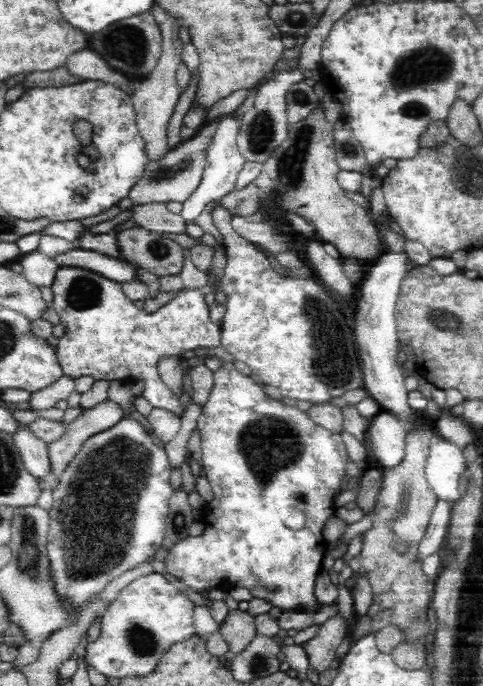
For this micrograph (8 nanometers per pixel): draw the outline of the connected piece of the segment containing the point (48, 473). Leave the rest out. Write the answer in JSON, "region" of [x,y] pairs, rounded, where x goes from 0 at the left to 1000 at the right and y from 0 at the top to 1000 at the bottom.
{"region":[[[43,628],[27,638],[54,687],[77,700],[110,698],[112,685],[93,644],[75,640],[58,628]]]}

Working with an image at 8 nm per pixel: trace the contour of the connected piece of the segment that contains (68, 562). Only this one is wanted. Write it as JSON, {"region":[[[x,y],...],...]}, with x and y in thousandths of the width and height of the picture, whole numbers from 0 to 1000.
{"region":[[[267,608],[178,644],[137,685],[122,691],[101,745],[99,809],[116,832],[124,864],[153,867],[157,879],[176,883],[236,841],[319,810],[342,781],[356,684],[342,653],[319,644],[319,637],[290,615]]]}

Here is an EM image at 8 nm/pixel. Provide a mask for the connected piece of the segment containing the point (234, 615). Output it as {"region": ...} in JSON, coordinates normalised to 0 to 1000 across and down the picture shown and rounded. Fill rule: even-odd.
{"region":[[[495,888],[480,889],[472,904],[464,911],[455,913],[455,924],[468,931],[474,948],[487,956],[497,956],[501,950],[509,950],[526,930],[534,927],[536,921],[530,920],[530,910],[520,898],[509,895],[509,891]]]}

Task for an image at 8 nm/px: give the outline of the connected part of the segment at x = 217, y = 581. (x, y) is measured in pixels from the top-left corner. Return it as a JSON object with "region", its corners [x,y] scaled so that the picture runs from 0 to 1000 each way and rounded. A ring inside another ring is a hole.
{"region":[[[427,520],[420,525],[441,542],[443,560],[435,569],[435,577],[420,589],[420,601],[410,609],[410,621],[416,634],[416,659],[420,684],[431,703],[439,708],[443,717],[441,727],[427,735],[424,741],[424,776],[420,781],[381,781],[364,789],[350,800],[344,800],[340,810],[342,834],[364,840],[381,854],[389,854],[398,863],[422,863],[447,854],[466,853],[468,856],[513,857],[513,863],[522,866],[522,872],[545,875],[561,883],[567,897],[588,892],[644,892],[654,895],[663,889],[667,880],[654,872],[654,843],[667,834],[667,822],[671,822],[671,808],[677,805],[677,794],[671,787],[671,767],[687,752],[694,752],[696,739],[692,736],[692,723],[700,714],[704,700],[712,694],[716,671],[720,671],[716,652],[704,633],[687,633],[679,627],[650,618],[638,609],[634,601],[619,599],[611,593],[588,590],[576,583],[565,583],[551,577],[542,566],[526,557],[518,548],[501,547],[482,529],[451,523],[447,520]],[[600,741],[621,743],[631,752],[629,767],[625,770],[600,770],[580,752],[580,743],[596,743]]]}

